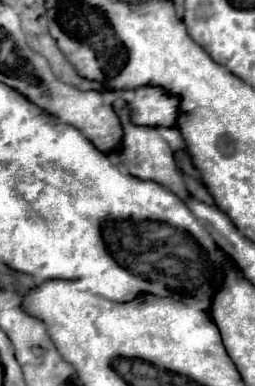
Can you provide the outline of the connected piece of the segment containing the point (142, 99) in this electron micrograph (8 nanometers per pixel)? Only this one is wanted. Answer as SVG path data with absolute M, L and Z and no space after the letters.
M143 86L135 90L135 98L127 102L129 120L141 126L173 126L179 116L179 100L161 88Z

